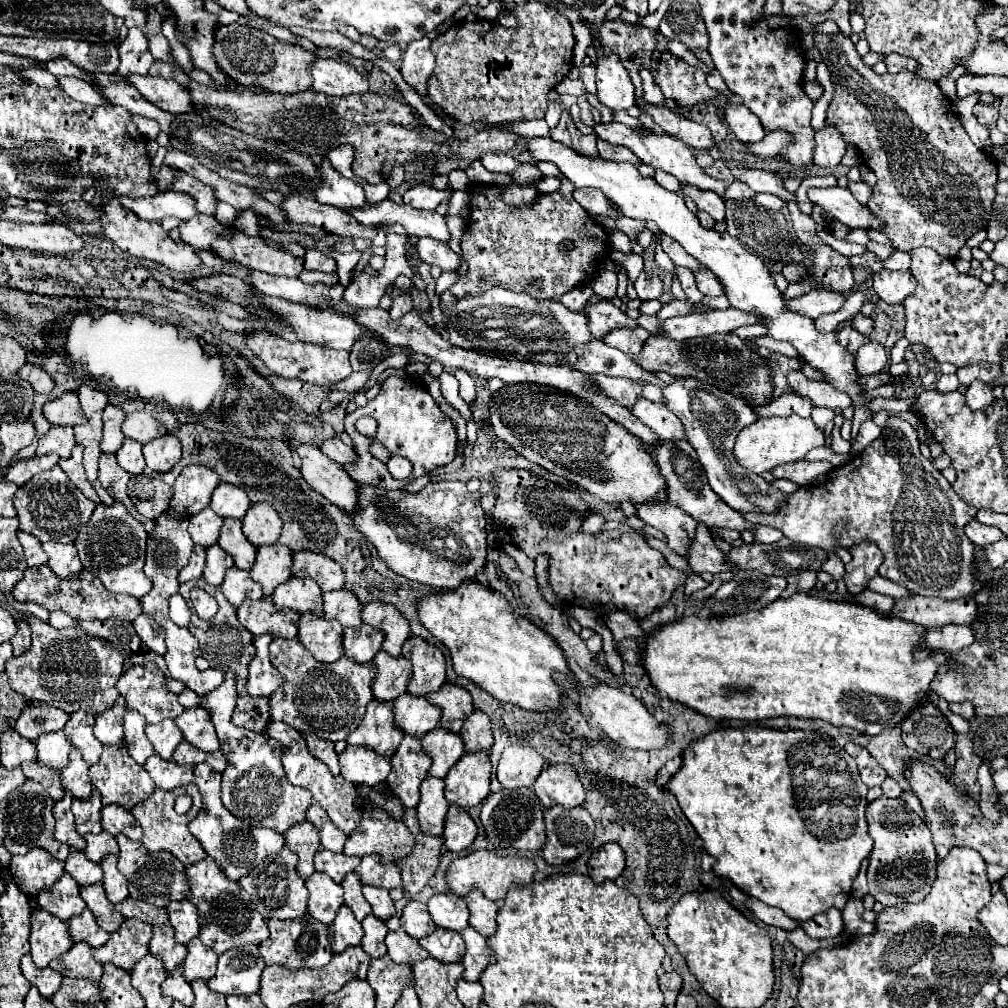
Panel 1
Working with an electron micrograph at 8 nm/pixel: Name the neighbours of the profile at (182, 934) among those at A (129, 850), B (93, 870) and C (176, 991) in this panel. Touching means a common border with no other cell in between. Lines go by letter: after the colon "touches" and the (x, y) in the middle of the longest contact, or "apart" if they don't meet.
A: touches (175, 900)
B: apart
C: apart

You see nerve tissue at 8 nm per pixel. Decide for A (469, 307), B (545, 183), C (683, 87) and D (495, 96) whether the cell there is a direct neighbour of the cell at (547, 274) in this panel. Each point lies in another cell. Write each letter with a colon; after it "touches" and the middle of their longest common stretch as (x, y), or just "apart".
A: touches (511, 291)
B: touches (552, 191)
C: apart
D: apart

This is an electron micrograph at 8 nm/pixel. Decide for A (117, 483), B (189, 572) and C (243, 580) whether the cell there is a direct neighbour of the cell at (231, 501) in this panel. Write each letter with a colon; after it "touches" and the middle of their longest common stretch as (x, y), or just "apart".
A: apart
B: apart
C: apart

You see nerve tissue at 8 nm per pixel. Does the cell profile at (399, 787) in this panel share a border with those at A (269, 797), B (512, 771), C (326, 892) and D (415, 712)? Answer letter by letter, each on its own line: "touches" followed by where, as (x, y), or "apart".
A: apart
B: apart
C: apart
D: touches (413, 735)

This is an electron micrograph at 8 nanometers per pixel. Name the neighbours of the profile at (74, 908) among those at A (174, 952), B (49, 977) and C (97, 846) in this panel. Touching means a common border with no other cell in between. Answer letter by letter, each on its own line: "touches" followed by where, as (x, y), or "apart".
A: apart
B: apart
C: apart

